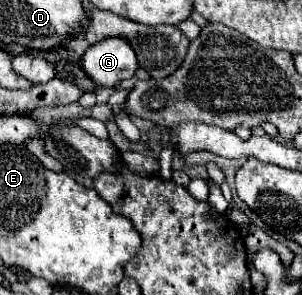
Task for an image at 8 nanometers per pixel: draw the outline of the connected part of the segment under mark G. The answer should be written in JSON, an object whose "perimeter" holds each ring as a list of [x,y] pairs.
{"perimeter":[[[107,38],[87,48],[83,54],[83,70],[99,86],[117,86],[137,72],[137,58],[127,40]]]}

